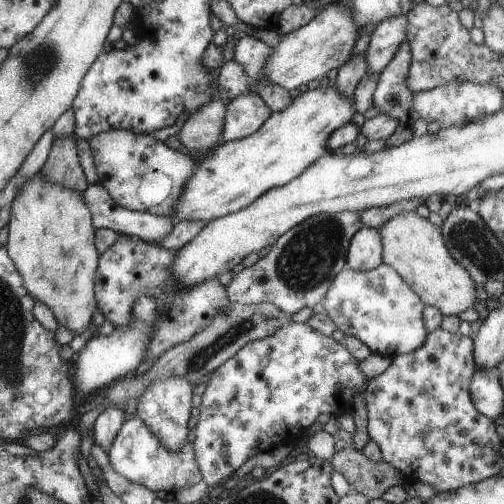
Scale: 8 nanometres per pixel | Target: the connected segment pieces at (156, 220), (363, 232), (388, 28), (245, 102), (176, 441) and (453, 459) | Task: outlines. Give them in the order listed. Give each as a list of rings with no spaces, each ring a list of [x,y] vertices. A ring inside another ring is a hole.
[[[98,182],[87,185],[81,194],[91,213],[95,230],[111,229],[120,235],[130,235],[148,243],[158,243],[173,228],[174,223],[169,217],[130,211],[115,204]]]
[[[361,227],[350,238],[346,250],[345,268],[368,271],[382,263],[380,232],[376,228]]]
[[[406,14],[389,17],[377,23],[363,52],[368,66],[365,75],[377,75],[383,70],[399,45],[406,40],[406,26]]]
[[[251,90],[241,93],[226,104],[221,140],[232,141],[250,135],[271,113],[258,94]]]
[[[167,377],[162,381],[152,381],[143,391],[136,404],[137,416],[159,439],[166,449],[175,451],[187,442],[187,419],[191,410],[191,386],[185,377]]]
[[[435,329],[426,334],[423,344],[420,344],[413,352],[397,355],[391,358],[390,364],[385,370],[368,380],[364,388],[363,398],[366,404],[366,417],[368,418],[366,429],[371,441],[375,442],[382,454],[382,460],[392,464],[401,474],[404,474],[409,481],[423,482],[431,485],[437,492],[454,491],[456,488],[469,483],[476,483],[501,472],[501,465],[497,464],[497,449],[502,438],[495,431],[495,423],[483,416],[472,403],[468,386],[474,371],[472,336],[466,337],[461,333],[450,333],[443,329]]]

